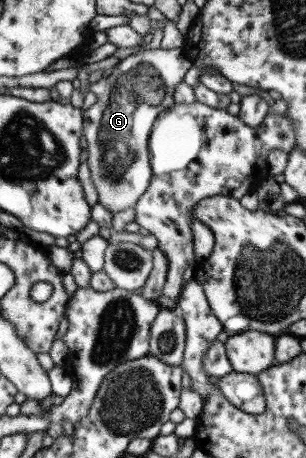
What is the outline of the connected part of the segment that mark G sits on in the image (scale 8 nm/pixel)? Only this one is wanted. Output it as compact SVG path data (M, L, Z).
M186 47L173 48L168 51L161 48L138 50L120 60L98 82L89 85L90 91L96 96L96 101L83 111L82 122L82 135L87 143L85 151L90 170L89 178L97 192L97 201L104 208L108 208L112 215L135 205L138 197L149 187L152 174L147 148L148 135L156 117L175 104L174 87L183 81L184 73L192 65L186 52Z

